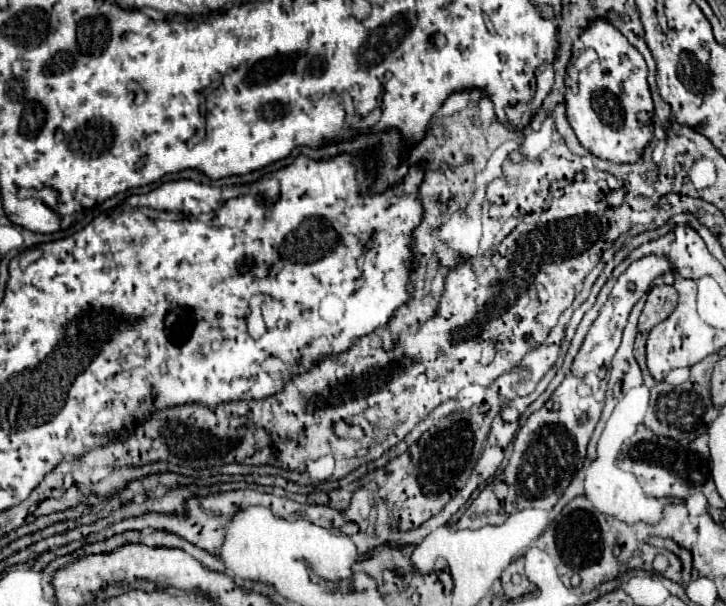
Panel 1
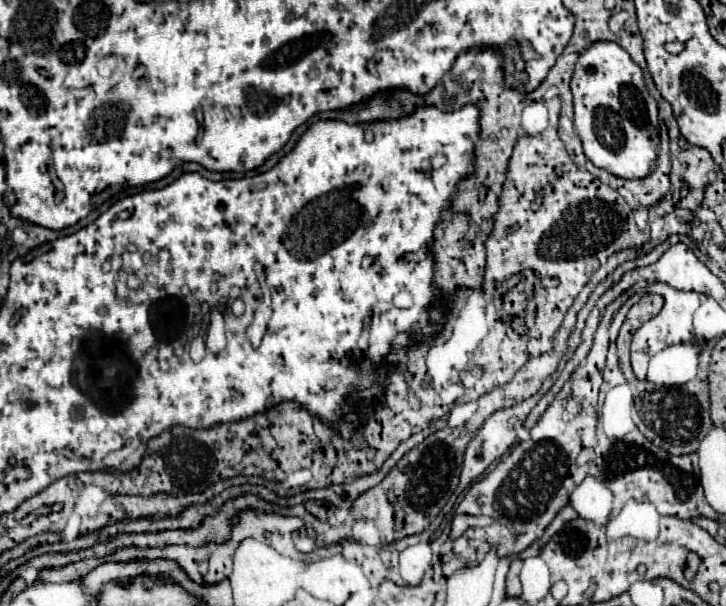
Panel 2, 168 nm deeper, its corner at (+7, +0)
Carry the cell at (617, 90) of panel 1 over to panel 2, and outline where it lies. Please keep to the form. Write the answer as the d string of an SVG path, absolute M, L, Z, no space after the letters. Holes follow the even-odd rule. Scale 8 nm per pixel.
M594 42L578 58L576 70L570 82L574 96L574 130L578 132L584 148L584 156L596 166L608 170L620 178L644 178L656 162L656 150L660 144L660 124L656 100L648 94L642 68L630 58L630 54L616 42Z

